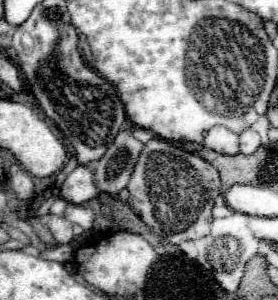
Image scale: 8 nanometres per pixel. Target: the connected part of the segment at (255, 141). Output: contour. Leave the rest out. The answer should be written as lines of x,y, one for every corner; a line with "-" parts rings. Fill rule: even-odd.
253,129
243,131
243,133
239,135
239,139
241,139
241,153
243,153
243,155
255,153
255,151
259,149
259,145
261,145
261,137
259,137
259,133
253,131

